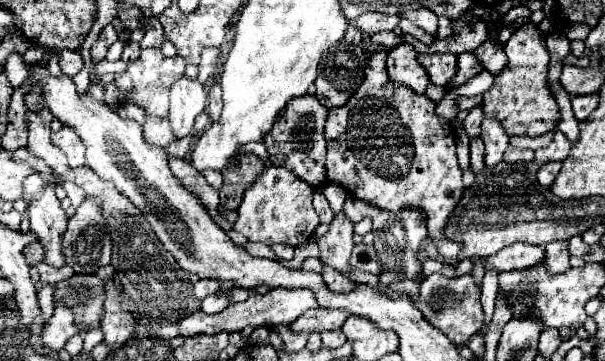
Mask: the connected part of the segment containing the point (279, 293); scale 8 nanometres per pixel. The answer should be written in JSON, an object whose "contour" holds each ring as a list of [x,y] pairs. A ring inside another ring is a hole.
{"contour":[[[272,289],[270,293],[266,295],[256,295],[252,293],[250,299],[246,303],[236,303],[228,309],[224,309],[222,313],[216,313],[216,315],[206,315],[204,311],[198,311],[190,317],[184,317],[180,319],[180,331],[184,337],[190,337],[190,335],[198,335],[198,333],[208,333],[208,335],[214,335],[214,333],[220,333],[220,331],[242,331],[244,327],[248,325],[254,325],[254,327],[260,327],[260,325],[278,325],[278,323],[290,323],[290,321],[296,321],[302,313],[306,313],[308,309],[318,309],[318,301],[314,297],[314,293],[310,293],[310,289]]]}

